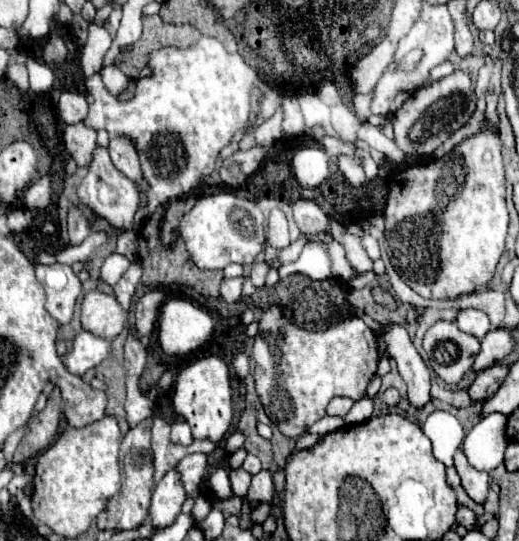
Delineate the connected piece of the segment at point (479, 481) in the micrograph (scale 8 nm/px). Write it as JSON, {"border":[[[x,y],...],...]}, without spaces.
{"border":[[[457,449],[455,453],[455,469],[461,475],[461,485],[465,487],[469,497],[477,503],[483,503],[489,491],[489,475],[485,471],[477,471],[475,467],[471,467],[461,449]]]}

